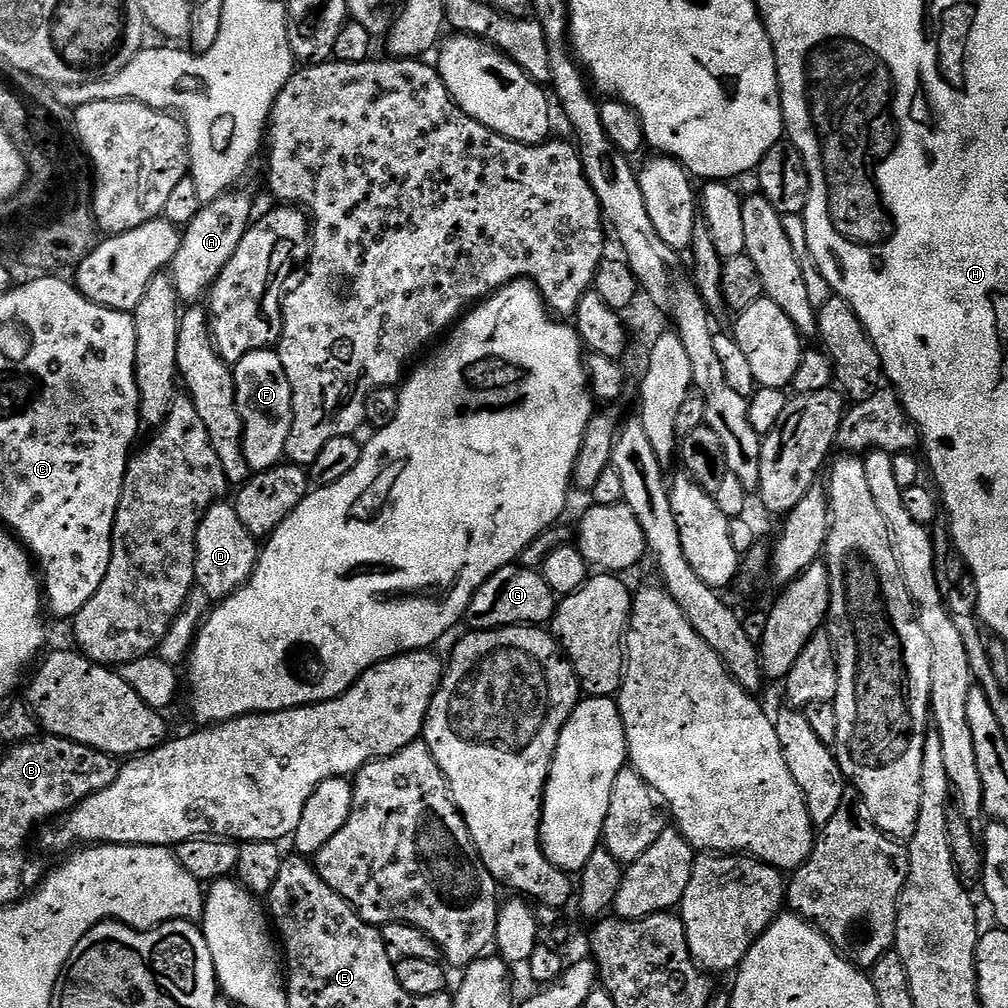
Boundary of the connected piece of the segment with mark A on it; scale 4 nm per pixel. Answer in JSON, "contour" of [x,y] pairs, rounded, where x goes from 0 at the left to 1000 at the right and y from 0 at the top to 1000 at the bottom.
{"contour":[[[238,189],[221,190],[215,198],[205,199],[198,211],[182,227],[177,252],[173,252],[169,263],[169,273],[180,299],[197,299],[194,297],[201,290],[203,293],[209,287],[220,272],[224,260],[232,256],[232,248],[236,248],[236,240],[240,240],[240,236],[251,221],[250,194],[246,190]]]}

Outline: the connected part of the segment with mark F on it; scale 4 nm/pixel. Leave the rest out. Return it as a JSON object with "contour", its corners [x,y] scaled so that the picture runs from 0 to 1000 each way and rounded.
{"contour":[[[258,345],[232,362],[234,402],[242,424],[242,453],[251,469],[273,464],[283,455],[284,435],[290,422],[290,384],[277,348]]]}

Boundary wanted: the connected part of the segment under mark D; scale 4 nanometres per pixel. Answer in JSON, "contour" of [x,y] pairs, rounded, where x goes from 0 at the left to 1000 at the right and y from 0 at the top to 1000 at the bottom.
{"contour":[[[228,498],[210,500],[196,522],[194,535],[194,582],[198,583],[207,596],[217,597],[231,591],[242,580],[254,564],[259,541],[255,533],[244,526],[236,513],[233,501]]]}

